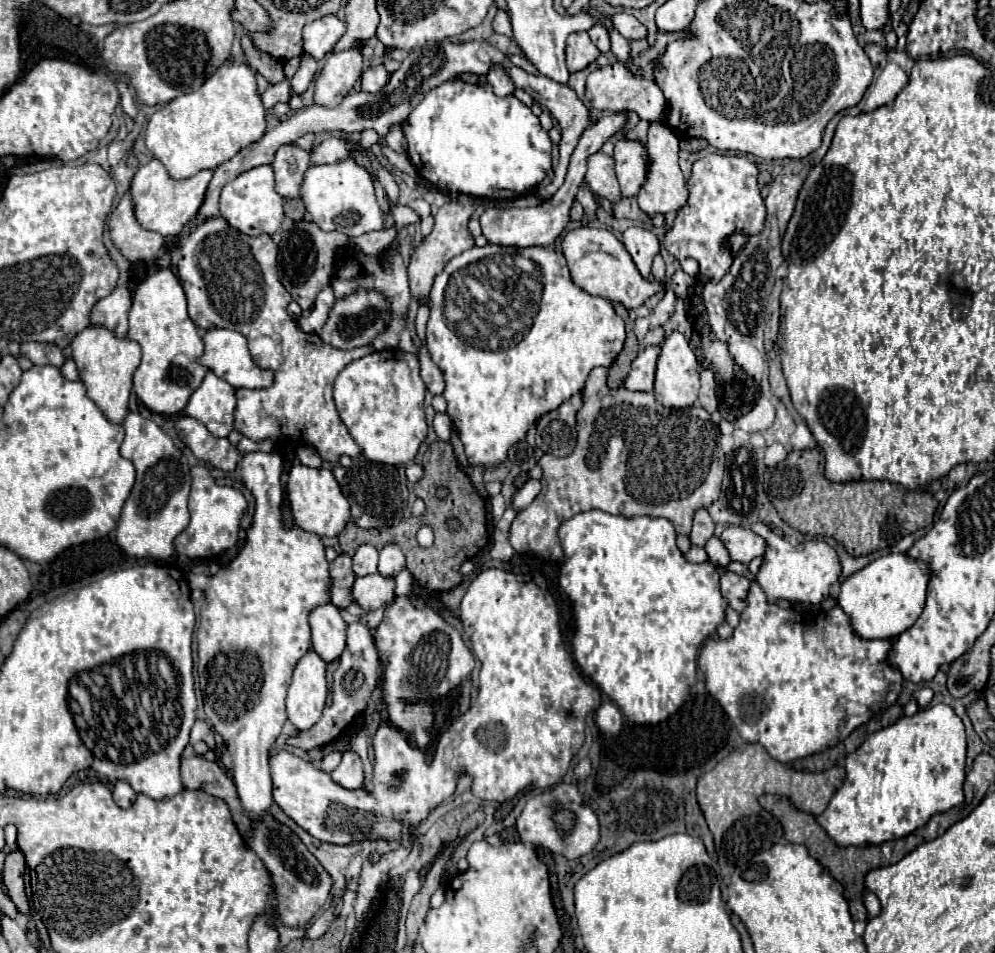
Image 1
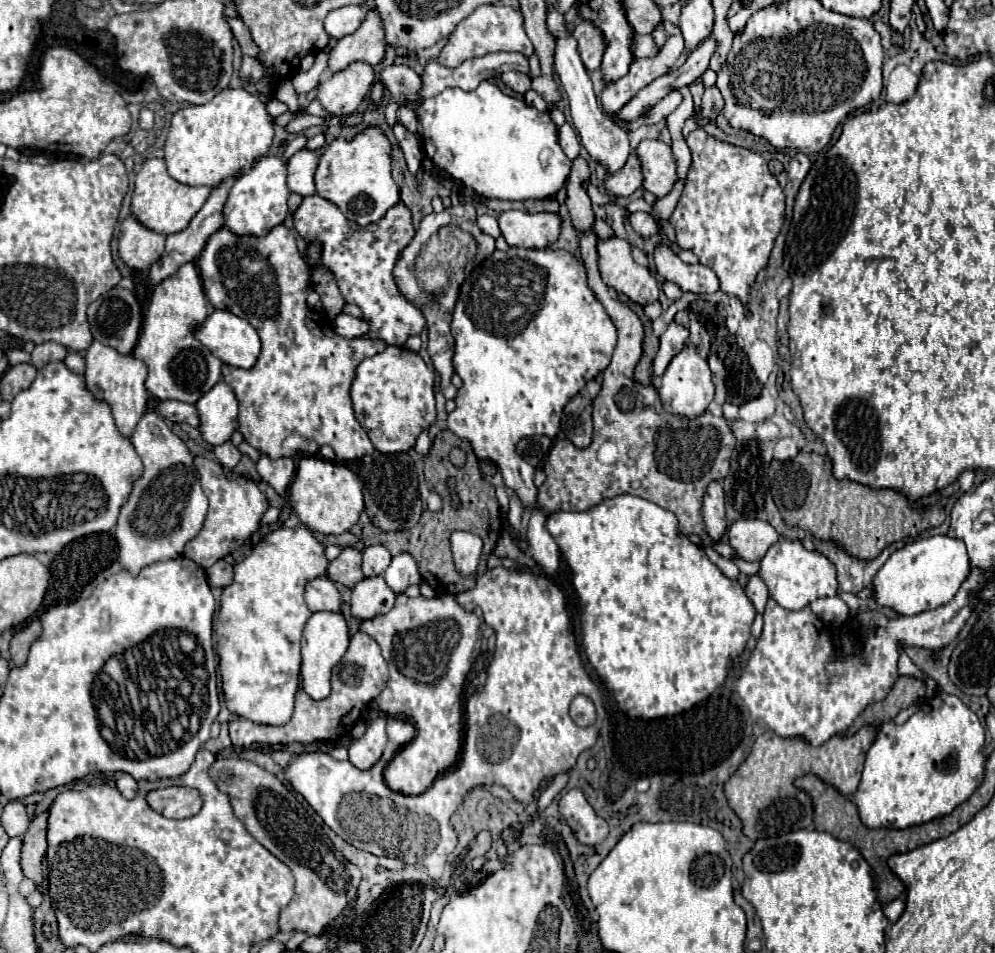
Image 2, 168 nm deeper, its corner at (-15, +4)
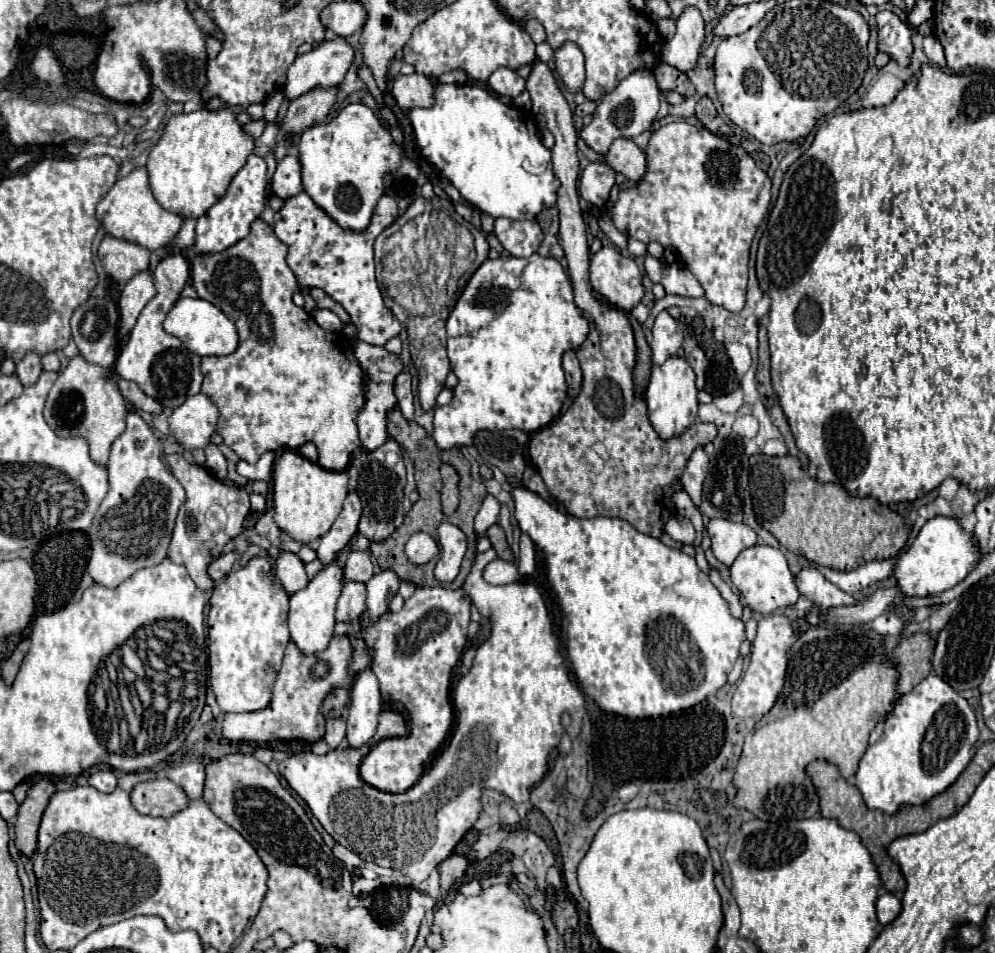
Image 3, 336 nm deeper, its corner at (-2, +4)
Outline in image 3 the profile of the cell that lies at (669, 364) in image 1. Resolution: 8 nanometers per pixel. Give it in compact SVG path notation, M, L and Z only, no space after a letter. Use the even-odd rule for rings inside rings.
M669 357L663 365L651 369L651 379L647 385L647 407L649 407L649 419L659 437L669 439L685 431L697 421L697 387L695 387L695 373L691 365L681 357Z

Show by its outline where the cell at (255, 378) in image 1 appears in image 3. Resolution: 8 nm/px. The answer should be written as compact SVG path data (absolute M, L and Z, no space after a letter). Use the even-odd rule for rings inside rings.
M181 297L175 307L167 313L165 321L163 321L163 329L169 335L179 337L193 353L207 357L207 355L231 355L237 347L239 347L239 333L235 323L215 305L203 301L203 299L189 299L189 297Z

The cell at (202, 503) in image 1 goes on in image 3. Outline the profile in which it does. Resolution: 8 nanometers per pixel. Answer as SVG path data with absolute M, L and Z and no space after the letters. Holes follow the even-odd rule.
M167 455L165 459L171 467L171 473L179 479L187 493L187 503L181 507L173 529L169 559L175 559L175 563L183 563L187 567L187 573L201 591L213 589L213 581L207 577L205 567L209 561L221 555L223 547L231 539L235 539L243 531L243 521L251 511L249 493L243 487L217 481L205 467L199 467L183 455Z

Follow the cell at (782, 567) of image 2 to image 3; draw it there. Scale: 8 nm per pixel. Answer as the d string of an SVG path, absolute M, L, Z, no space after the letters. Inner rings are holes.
M757 543L739 553L731 565L731 581L741 591L741 605L747 605L751 611L761 615L771 615L773 611L795 605L801 599L801 593L795 585L795 575L789 571L785 555L765 543Z

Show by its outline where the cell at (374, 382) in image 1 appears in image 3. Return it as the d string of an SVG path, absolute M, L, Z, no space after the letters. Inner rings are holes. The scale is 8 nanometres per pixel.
M355 341L355 359L359 361L363 373L365 373L365 391L363 391L363 397L365 397L365 405L363 409L357 413L357 429L359 429L359 439L363 443L363 447L367 451L375 451L375 447L381 447L387 439L389 439L389 433L387 433L387 415L389 411L393 411L399 401L395 397L395 379L399 373L403 373L403 363L401 363L401 357L395 355L395 353L389 353L385 347L377 347L377 345L369 345L369 343L363 343L363 341Z

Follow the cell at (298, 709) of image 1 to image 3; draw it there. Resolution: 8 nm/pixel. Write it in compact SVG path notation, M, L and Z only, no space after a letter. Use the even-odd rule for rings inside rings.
M337 563L327 565L319 575L315 575L303 591L291 595L291 609L289 609L289 633L291 641L299 647L303 655L315 655L329 647L333 639L335 627L335 603L341 595L343 587L343 571Z

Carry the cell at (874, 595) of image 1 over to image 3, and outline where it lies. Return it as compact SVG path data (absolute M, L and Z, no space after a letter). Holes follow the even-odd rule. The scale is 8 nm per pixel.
M933 517L929 519L913 545L895 557L893 579L897 589L905 597L929 597L939 595L957 583L961 583L975 567L979 559L977 549L971 543L971 533L967 533L953 517Z

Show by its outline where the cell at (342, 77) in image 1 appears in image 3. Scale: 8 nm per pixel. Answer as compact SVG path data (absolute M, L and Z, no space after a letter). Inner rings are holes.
M317 87L297 99L291 101L289 111L285 115L285 133L287 135L299 135L305 127L313 127L317 123L323 123L329 115L331 107L335 105L339 95L339 87Z

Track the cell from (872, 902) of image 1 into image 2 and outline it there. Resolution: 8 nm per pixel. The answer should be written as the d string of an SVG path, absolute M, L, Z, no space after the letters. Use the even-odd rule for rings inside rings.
M898 897L894 901L890 901L886 907L884 907L884 915L888 917L888 921L896 921L902 913L904 913L904 907L906 907L906 899L904 897Z

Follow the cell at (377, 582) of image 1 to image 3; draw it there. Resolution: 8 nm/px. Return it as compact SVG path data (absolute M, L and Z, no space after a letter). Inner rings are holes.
M349 581L343 585L343 591L337 601L335 619L337 621L357 621L365 613L365 583Z

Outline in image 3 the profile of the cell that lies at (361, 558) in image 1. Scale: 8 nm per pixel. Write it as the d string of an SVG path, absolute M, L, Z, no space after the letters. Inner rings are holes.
M351 551L347 565L345 565L345 579L347 581L363 581L367 583L375 573L373 559L369 551Z

